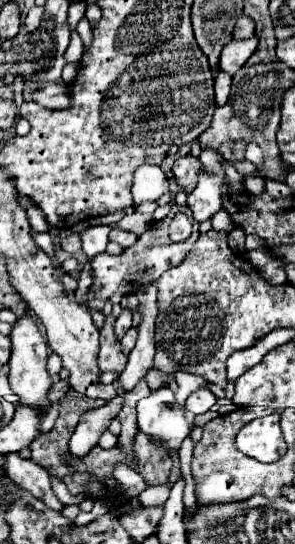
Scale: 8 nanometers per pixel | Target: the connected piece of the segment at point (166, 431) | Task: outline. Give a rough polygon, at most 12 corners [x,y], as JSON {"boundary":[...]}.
{"boundary":[[167,386],[137,402],[145,434],[179,448],[189,434],[183,408]]}

